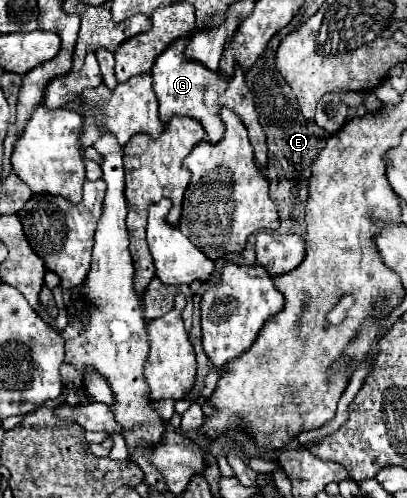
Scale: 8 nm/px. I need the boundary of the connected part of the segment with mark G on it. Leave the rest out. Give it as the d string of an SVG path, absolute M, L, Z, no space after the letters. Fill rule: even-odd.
M189 35L187 37L179 37L175 39L157 59L155 65L151 69L153 75L153 87L159 99L159 117L163 123L167 123L171 119L171 115L187 115L193 117L197 121L201 121L201 125L207 131L207 141L217 143L223 135L223 123L217 115L219 107L229 107L231 111L235 111L241 121L245 123L247 131L249 131L249 141L255 149L255 161L259 161L259 165L263 165L263 169L267 167L267 145L265 145L265 133L259 125L259 117L255 111L254 96L250 89L247 89L245 83L244 71L235 65L235 73L231 77L223 77L219 71L211 71L205 69L193 61L185 59L185 47L189 43ZM157 79L159 79L159 89L157 89Z

